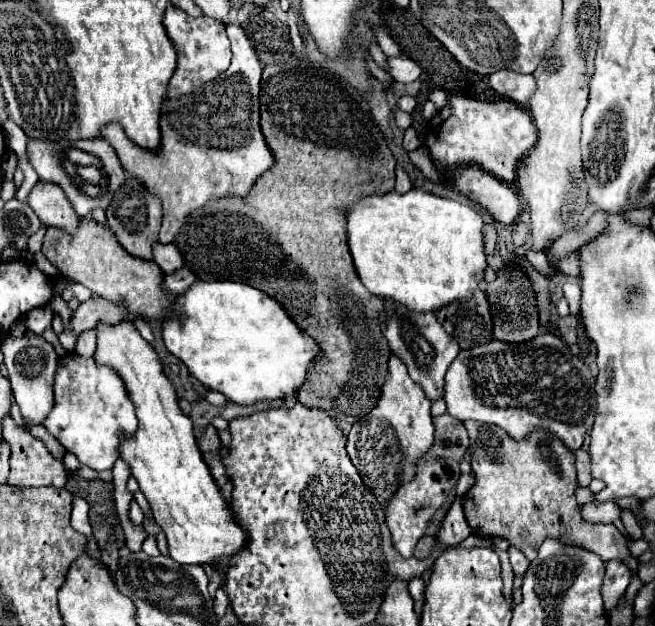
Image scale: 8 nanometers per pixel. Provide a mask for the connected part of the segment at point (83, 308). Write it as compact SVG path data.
M93 295L91 299L83 301L79 305L79 309L73 313L71 325L75 329L75 333L79 335L85 329L93 329L97 323L105 321L105 325L115 325L121 321L129 319L129 311L127 305L115 305L113 301L107 301L103 297Z

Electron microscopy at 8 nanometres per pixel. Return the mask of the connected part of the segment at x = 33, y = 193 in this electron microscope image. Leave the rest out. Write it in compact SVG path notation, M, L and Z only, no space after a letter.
M37 181L27 195L27 203L47 227L59 227L71 233L79 225L79 217L73 213L69 199L59 185Z

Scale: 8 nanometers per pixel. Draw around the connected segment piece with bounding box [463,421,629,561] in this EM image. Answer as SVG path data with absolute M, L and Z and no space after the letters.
M465 421L471 439L473 487L463 497L463 511L469 527L479 537L503 537L525 553L529 561L545 537L555 537L569 545L581 545L601 553L603 561L625 559L627 541L613 523L587 523L575 499L577 475L575 455L547 429L531 431L523 441L515 441L501 427L481 421Z

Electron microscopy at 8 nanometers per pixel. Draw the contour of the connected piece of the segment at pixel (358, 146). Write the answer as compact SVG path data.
M291 53L291 57L285 63L277 63L277 65L265 65L263 67L263 79L261 79L261 93L259 93L259 103L261 103L261 131L265 137L267 147L271 149L273 157L275 157L275 167L265 171L253 185L253 189L249 191L247 197L221 197L221 199L211 199L209 203L205 203L205 207L197 209L191 213L191 217L187 217L187 225L175 235L175 245L179 247L185 265L197 275L197 279L203 281L241 281L247 285L253 285L257 289L261 289L263 293L267 293L269 297L273 297L287 313L289 317L305 331L309 333L309 337L315 339L315 343L319 345L319 357L315 359L315 365L309 367L309 377L305 379L305 383L297 389L297 399L303 405L321 405L321 409L325 409L331 417L339 417L339 415L347 415L351 419L359 419L365 417L365 413L369 413L369 409L373 409L373 403L377 403L379 393L381 393L381 383L385 379L387 373L387 359L389 359L389 345L385 341L385 337L381 335L381 327L379 327L379 311L383 309L383 299L373 295L371 291L365 289L365 285L361 283L361 279L355 273L353 267L353 259L347 247L347 237L345 237L345 207L351 205L351 201L357 201L363 195L383 195L387 191L393 191L395 185L395 157L391 155L383 133L375 127L375 123L371 121L371 117L363 111L361 103L355 101L347 89L333 79L333 75L329 75L325 69L321 67L313 67L303 55L299 53Z

